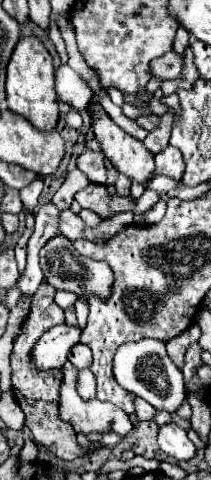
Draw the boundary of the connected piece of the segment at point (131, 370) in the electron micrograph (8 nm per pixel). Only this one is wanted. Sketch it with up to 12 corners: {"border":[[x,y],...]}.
{"border":[[146,337],[114,355],[114,377],[156,409],[186,397],[166,343]]}

